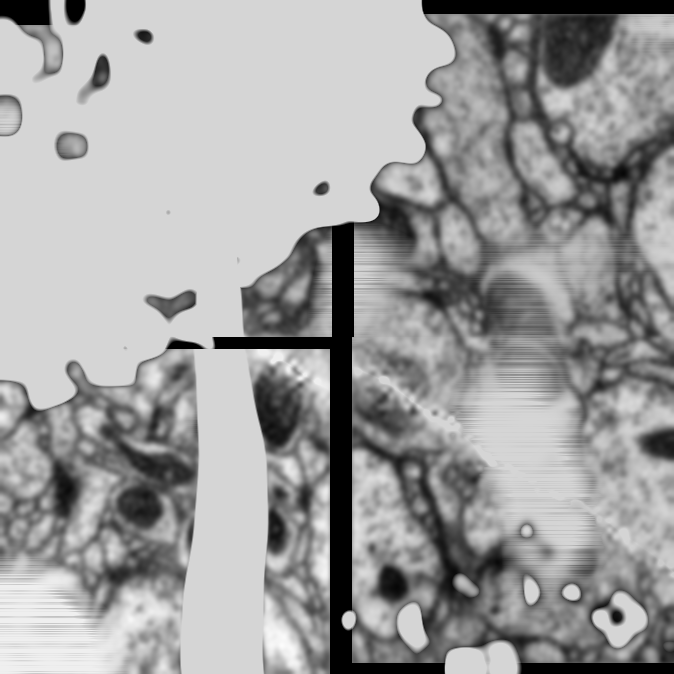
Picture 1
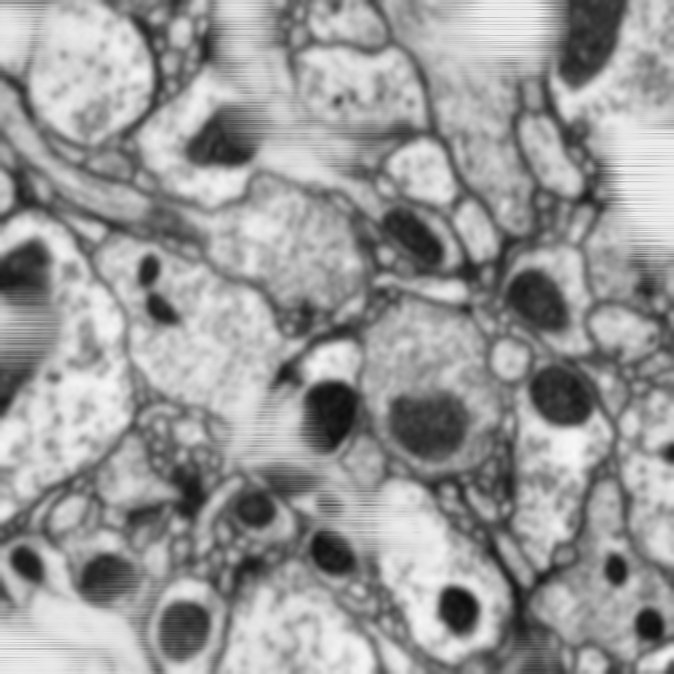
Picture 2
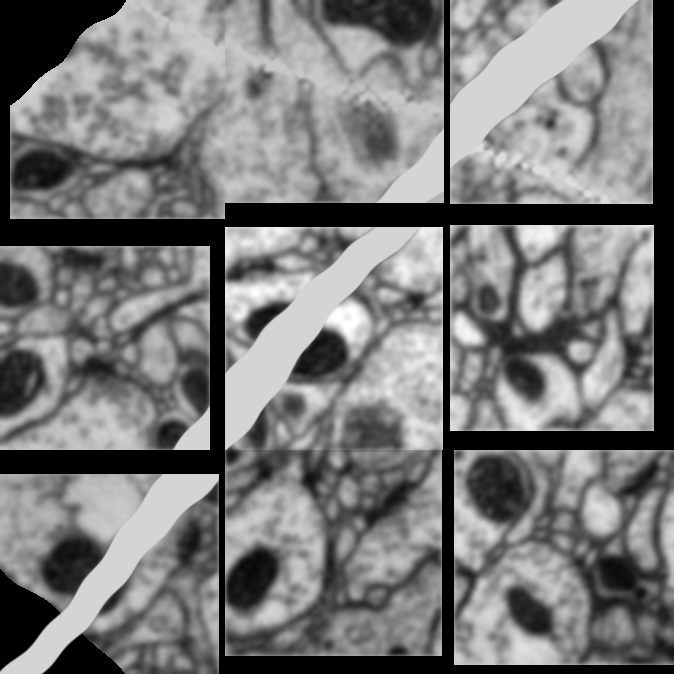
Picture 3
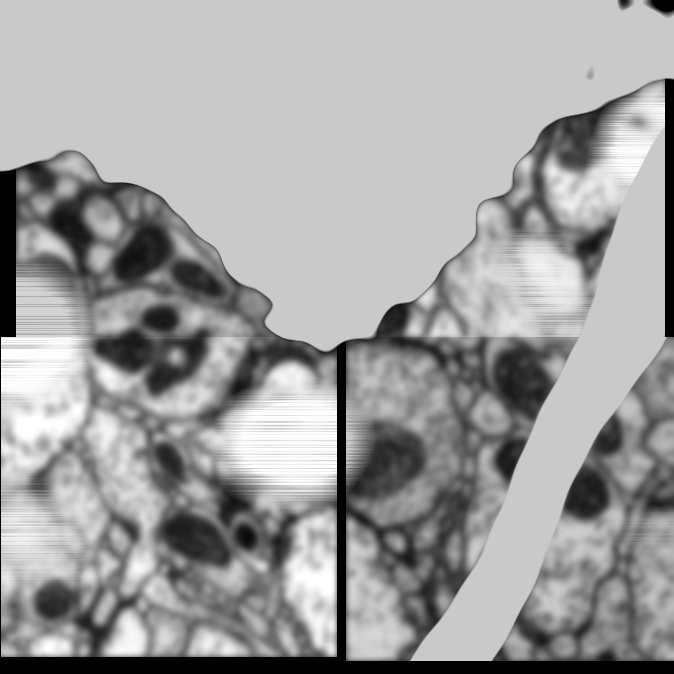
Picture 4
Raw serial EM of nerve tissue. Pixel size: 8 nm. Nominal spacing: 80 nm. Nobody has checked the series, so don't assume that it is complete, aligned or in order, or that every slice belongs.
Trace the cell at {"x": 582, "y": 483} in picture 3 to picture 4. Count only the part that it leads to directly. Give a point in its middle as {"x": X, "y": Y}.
{"x": 671, "y": 440}

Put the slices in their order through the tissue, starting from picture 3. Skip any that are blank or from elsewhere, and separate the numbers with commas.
3, 2, 1, 4

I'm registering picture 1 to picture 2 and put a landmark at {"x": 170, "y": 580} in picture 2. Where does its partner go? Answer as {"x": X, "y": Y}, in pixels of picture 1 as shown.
{"x": 47, "y": 566}

